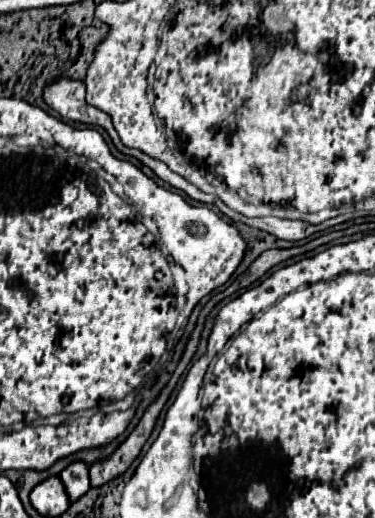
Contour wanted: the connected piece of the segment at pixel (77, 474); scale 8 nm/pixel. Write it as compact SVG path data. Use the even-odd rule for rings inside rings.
M73 462L61 472L61 482L65 486L65 492L69 496L69 502L77 502L83 494L89 490L89 470L83 462Z

